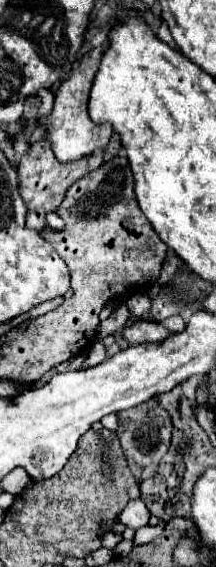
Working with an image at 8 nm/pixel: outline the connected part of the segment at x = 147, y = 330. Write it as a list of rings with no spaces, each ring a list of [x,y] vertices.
[[[133,322],[131,326],[125,328],[125,340],[129,340],[131,346],[147,342],[163,342],[171,334],[173,332],[159,322]]]

